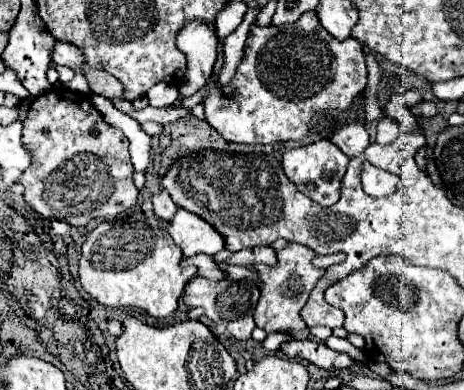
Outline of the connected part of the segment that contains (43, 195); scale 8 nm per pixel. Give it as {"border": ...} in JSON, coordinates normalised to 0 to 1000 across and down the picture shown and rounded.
{"border":[[[108,228],[82,244],[52,310],[52,367],[69,387],[69,423],[39,459],[52,474],[52,510],[99,562],[134,562],[151,577],[185,577],[198,562],[246,562],[297,515],[302,485],[289,474],[289,428],[276,392],[276,356],[259,331],[233,321],[185,244],[147,228]]]}

